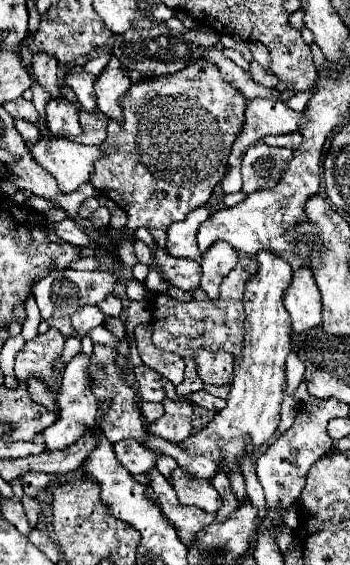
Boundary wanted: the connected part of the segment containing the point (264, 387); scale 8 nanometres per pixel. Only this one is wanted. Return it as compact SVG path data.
M261 251L255 259L259 271L247 281L245 287L243 303L247 319L243 353L241 363L235 369L235 377L227 397L227 407L219 411L203 431L191 435L183 443L167 443L165 439L147 435L147 445L151 449L175 457L179 467L191 473L191 477L211 479L219 471L229 473L231 465L241 463L249 449L257 451L261 445L265 445L279 425L279 409L285 387L285 359L289 355L293 331L291 317L283 305L283 293L291 283L291 265L271 251Z

